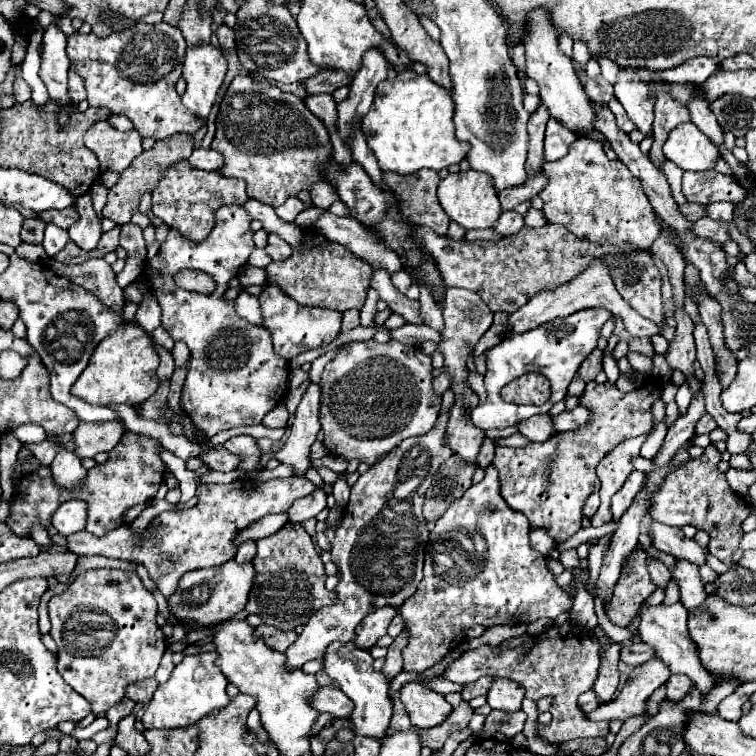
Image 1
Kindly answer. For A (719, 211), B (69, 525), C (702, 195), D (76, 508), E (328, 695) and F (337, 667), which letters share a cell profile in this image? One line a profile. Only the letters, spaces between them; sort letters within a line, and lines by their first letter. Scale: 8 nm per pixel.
A
B D
C
E
F

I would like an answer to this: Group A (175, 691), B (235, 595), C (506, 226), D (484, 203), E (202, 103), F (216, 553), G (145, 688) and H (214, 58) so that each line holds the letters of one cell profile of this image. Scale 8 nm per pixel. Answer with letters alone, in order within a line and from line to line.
A
B
C
D
E H
F
G

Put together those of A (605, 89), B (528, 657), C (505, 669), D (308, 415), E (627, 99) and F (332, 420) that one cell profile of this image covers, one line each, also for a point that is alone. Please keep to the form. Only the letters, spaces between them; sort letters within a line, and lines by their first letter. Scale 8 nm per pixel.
A
B C
D
E
F

